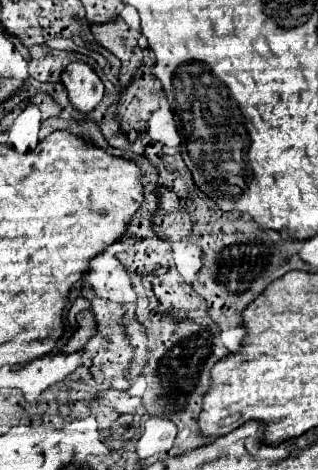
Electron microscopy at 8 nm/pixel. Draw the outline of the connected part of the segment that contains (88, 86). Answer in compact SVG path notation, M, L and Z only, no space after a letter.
M71 62L61 74L61 82L69 92L71 104L81 112L93 110L103 98L103 82L85 62Z

